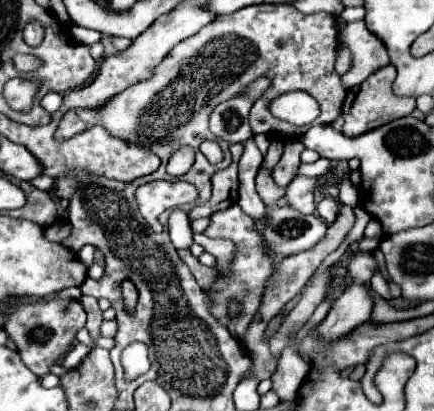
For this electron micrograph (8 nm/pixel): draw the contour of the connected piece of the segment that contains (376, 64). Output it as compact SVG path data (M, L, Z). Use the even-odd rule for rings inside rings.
M365 22L345 24L340 40L350 50L353 58L351 68L341 77L347 89L361 84L371 72L383 68L389 62L383 42L367 30Z

